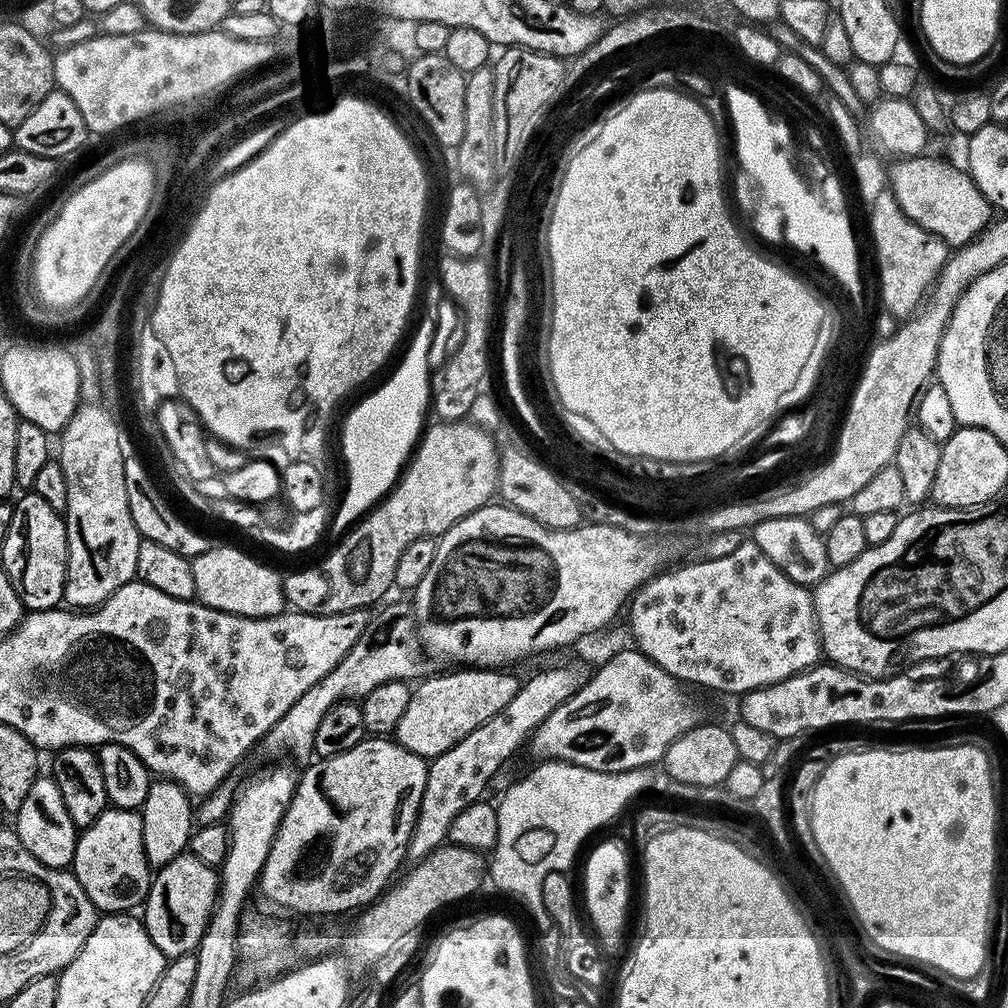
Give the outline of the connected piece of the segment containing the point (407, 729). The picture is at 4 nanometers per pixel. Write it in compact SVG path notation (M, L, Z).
M469 667L452 671L456 672L448 672L445 676L429 675L412 688L410 706L406 706L394 733L396 743L406 750L425 758L450 750L450 746L466 738L470 730L478 730L482 722L494 718L494 714L518 694L521 685L508 670Z

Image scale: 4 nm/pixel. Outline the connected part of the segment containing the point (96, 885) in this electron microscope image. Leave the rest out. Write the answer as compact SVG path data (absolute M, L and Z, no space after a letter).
M108 807L89 827L83 829L76 837L76 849L70 865L72 875L78 878L82 890L86 890L86 898L104 914L128 914L131 908L139 909L148 897L152 885L154 869L148 863L146 850L142 842L142 818L140 812L130 808Z

